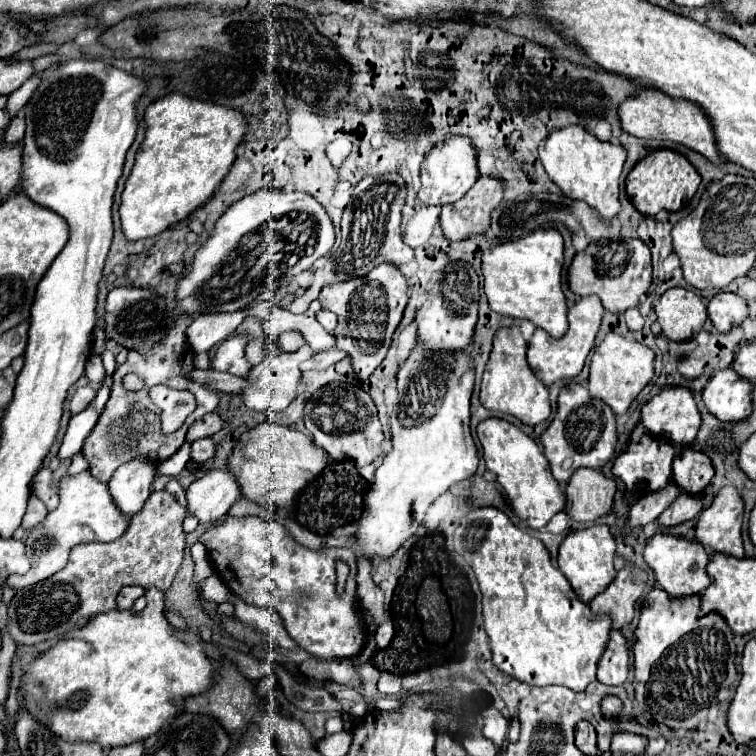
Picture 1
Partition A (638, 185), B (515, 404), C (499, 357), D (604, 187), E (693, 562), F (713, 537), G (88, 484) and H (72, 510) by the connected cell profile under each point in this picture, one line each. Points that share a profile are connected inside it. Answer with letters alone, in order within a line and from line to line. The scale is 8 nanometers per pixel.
A
B C
D
E
F
G H

